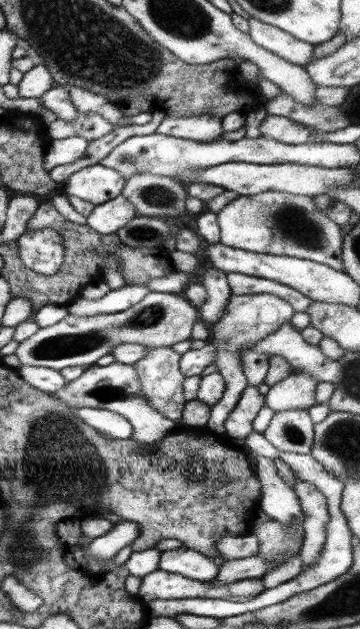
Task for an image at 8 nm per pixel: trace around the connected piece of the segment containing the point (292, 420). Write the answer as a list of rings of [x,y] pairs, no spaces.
[[[308,409],[274,413],[268,428],[258,438],[266,438],[279,451],[308,454],[314,442],[314,423]]]

